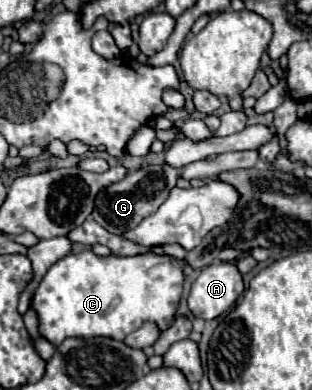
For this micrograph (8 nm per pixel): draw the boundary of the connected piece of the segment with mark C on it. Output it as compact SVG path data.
M92 250L68 254L58 260L42 278L32 298L38 314L38 332L50 344L60 346L66 338L108 336L124 340L144 322L154 322L166 330L174 322L174 314L182 294L186 260L146 252L140 256L96 256Z

